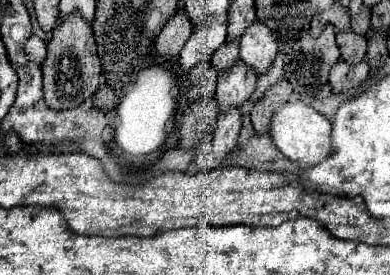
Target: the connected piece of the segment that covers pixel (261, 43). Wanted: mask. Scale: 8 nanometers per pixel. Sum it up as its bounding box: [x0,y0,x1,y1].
[239,22,277,76]

